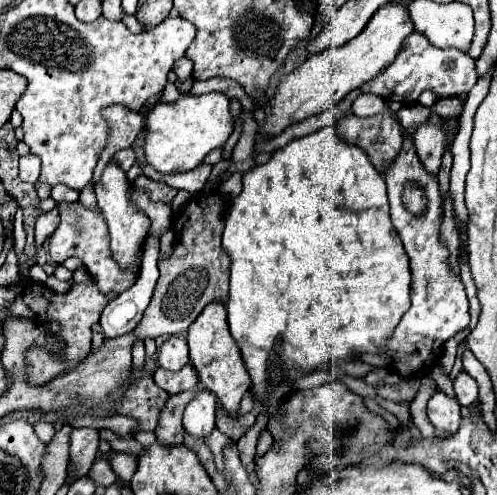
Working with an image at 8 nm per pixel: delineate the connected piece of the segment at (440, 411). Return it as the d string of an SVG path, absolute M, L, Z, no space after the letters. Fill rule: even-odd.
M437 390L429 404L427 404L427 414L431 424L437 428L439 434L443 432L457 432L459 424L461 424L461 414L459 414L459 404L455 398L447 396L445 392Z

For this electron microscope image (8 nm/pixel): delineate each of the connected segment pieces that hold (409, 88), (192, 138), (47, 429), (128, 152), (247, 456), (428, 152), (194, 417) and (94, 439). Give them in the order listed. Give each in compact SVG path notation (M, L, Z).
M413 32L403 42L397 60L383 74L365 82L361 86L361 92L371 92L383 96L385 100L399 100L411 104L417 102L419 94L425 90L433 90L439 98L449 98L449 96L459 96L463 92L469 92L475 84L477 84L477 74L473 68L473 60L467 54L459 50L439 50L425 36Z
M209 92L201 96L181 96L173 104L157 104L147 112L145 126L145 160L161 174L177 174L195 170L211 150L225 146L233 132L233 114L225 94Z
M37 422L33 428L35 428L37 436L39 436L45 444L49 444L49 442L55 438L55 428L53 428L51 424L47 424L47 422Z
M126 148L114 154L113 160L117 160L120 165L119 168L121 168L123 172L127 172L135 163L136 157L132 148Z
M267 402L261 403L262 406L256 423L250 427L237 442L240 460L244 467L253 463L259 434L266 428L268 423L267 408L265 408L265 404L267 404Z
M429 122L419 126L413 134L413 140L415 140L415 148L417 148L417 156L419 160L423 162L425 170L429 174L437 174L439 172L439 166L441 166L441 154L443 154L443 148L447 144L445 140L445 132L441 128L435 128L431 126Z
M207 388L199 390L185 406L183 428L193 436L205 438L207 434L211 434L215 426L215 408L217 408L217 396Z
M75 428L71 432L71 450L69 458L75 462L75 478L85 476L95 460L99 448L99 430L97 428Z

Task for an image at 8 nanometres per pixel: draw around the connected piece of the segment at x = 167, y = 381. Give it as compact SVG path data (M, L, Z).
M187 364L185 368L177 370L177 372L171 372L171 370L163 370L159 368L153 376L155 384L165 390L167 394L179 394L179 392L185 392L185 390L195 390L197 384L199 384L199 378L197 378L197 372L191 368L191 364Z

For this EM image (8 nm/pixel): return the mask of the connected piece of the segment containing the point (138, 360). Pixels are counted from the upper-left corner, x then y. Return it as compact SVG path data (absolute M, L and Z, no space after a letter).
M139 341L134 344L132 350L132 357L134 369L140 370L143 365L143 362L145 361L145 347L143 342Z

